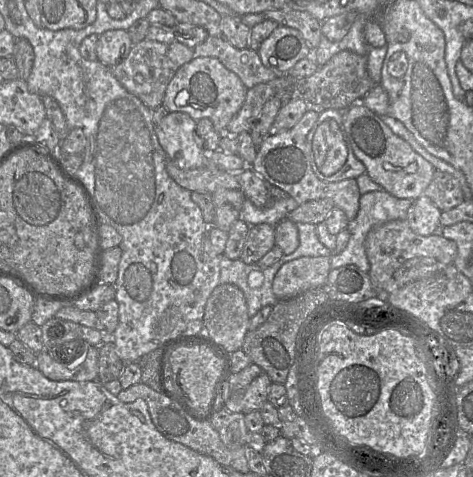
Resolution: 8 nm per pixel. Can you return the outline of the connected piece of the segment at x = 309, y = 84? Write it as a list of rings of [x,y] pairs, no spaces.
[[[344,50],[335,54],[326,64],[320,66],[314,74],[308,77],[296,78],[290,74],[279,74],[267,83],[249,88],[245,102],[229,122],[226,134],[238,136],[243,132],[251,132],[265,103],[272,98],[277,98],[282,103],[302,99],[325,109],[345,111],[350,106],[361,103],[361,100],[374,85],[367,71],[367,58]]]

